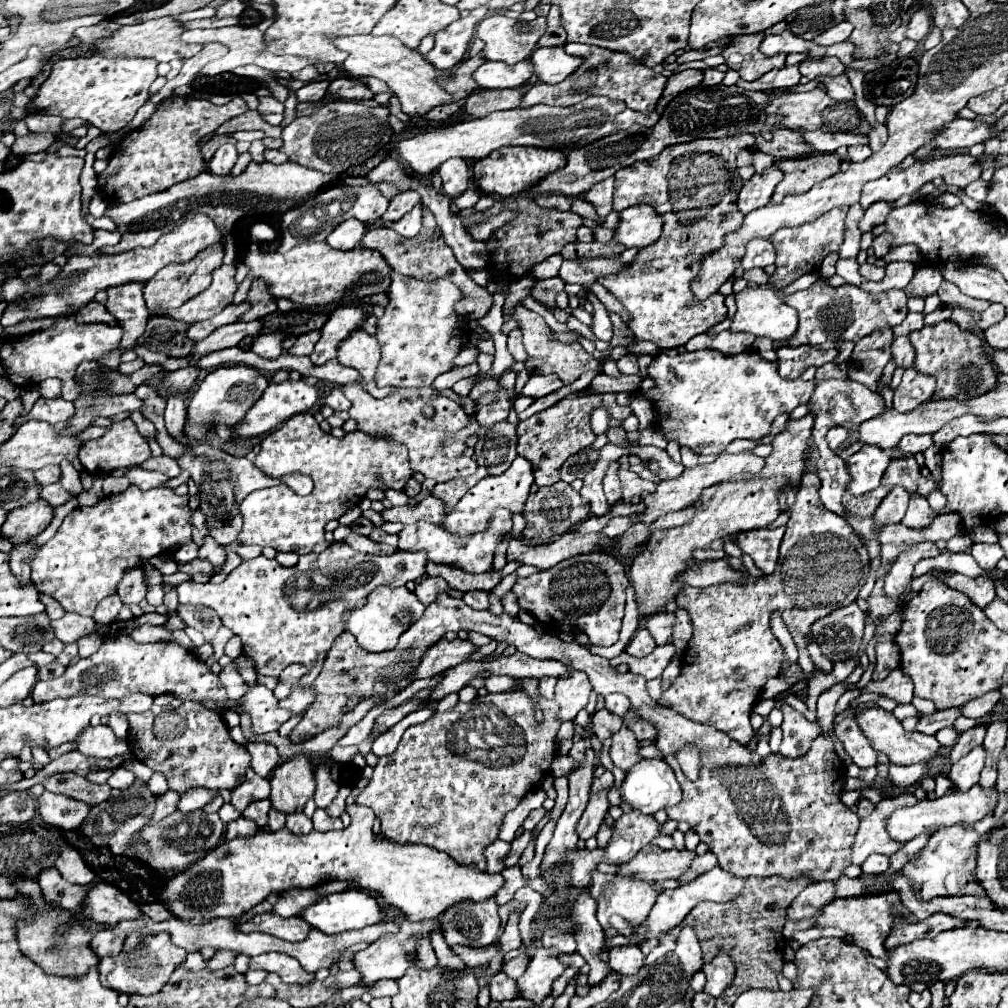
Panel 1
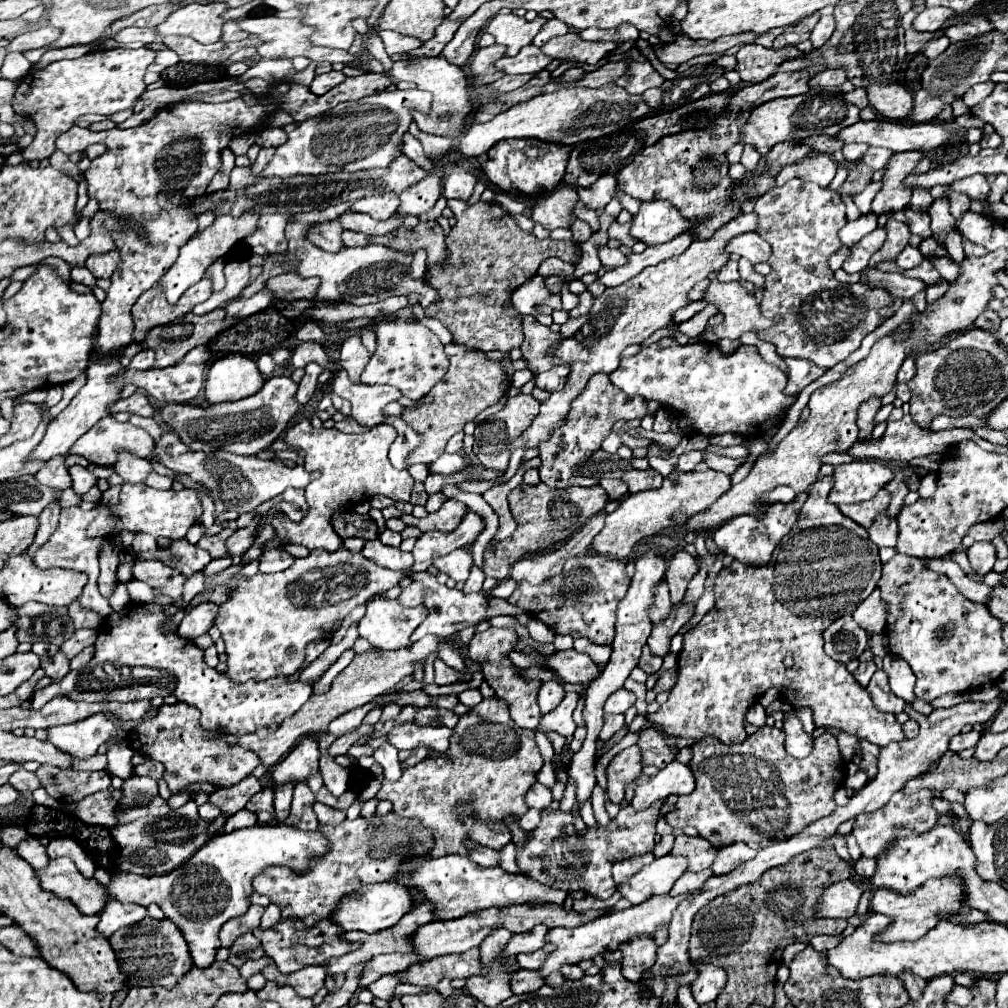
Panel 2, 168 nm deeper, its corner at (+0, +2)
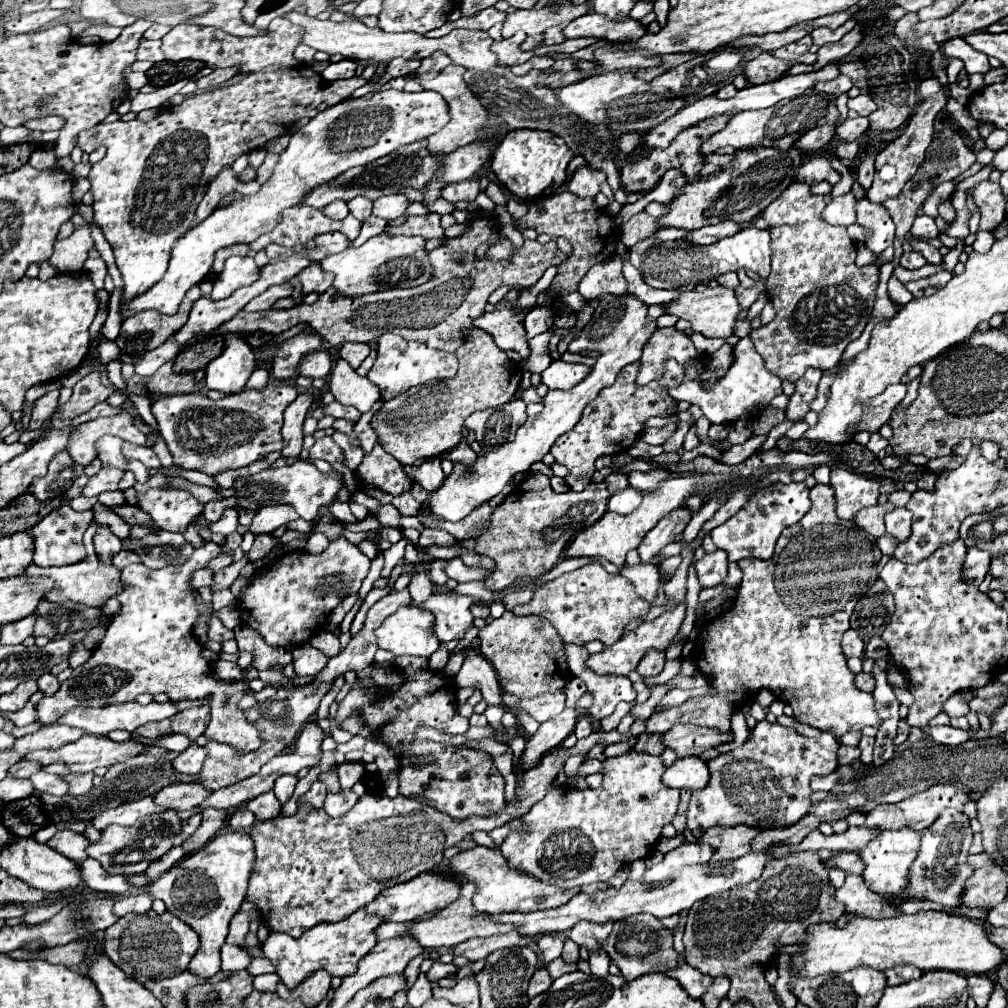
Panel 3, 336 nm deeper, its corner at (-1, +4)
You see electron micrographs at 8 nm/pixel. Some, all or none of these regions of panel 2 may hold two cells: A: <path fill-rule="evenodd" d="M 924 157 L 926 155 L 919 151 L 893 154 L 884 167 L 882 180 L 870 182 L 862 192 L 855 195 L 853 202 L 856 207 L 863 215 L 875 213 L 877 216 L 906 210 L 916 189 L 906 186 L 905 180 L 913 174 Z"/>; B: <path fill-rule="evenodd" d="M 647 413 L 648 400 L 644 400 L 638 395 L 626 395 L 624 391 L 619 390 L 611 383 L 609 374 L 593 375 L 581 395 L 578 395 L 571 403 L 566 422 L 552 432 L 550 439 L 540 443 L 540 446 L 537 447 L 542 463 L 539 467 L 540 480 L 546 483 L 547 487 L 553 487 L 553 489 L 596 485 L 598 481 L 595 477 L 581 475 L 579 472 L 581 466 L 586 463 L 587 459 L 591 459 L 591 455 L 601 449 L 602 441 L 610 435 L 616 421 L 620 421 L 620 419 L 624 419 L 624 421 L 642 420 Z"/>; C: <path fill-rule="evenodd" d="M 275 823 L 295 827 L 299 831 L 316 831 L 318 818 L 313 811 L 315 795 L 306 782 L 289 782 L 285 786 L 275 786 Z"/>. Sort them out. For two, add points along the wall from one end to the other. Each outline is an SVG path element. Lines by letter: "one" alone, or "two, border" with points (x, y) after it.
A: two, border (880, 181), (880, 187), (870, 203), (871, 212)
B: one
C: two, border (297, 783), (293, 788), (289, 813), (282, 821), (283, 823)

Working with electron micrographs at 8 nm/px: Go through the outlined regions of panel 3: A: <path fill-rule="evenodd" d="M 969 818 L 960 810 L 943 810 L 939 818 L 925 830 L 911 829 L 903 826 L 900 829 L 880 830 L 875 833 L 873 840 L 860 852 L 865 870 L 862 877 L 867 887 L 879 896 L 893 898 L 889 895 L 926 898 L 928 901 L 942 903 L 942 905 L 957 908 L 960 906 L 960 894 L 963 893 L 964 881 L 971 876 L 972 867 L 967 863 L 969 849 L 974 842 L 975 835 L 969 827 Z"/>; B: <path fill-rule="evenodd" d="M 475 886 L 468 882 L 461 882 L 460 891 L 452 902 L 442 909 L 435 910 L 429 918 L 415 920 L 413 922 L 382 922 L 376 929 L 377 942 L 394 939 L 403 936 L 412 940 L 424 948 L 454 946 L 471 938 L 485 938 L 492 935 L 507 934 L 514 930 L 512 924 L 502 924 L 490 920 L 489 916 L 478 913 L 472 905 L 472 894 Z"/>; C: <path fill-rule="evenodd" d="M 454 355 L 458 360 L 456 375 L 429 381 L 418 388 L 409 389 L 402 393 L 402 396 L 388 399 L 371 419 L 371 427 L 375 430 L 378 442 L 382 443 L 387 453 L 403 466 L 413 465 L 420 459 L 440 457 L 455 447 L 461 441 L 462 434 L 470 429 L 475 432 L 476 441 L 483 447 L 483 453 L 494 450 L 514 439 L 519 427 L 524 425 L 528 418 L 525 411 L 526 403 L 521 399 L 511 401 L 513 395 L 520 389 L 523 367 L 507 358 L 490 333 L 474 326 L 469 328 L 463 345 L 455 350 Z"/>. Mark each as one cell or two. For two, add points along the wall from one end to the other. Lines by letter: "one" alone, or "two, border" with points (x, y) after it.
A: two, border (921, 831), (920, 847), (918, 854), (910, 865), (908, 883), (903, 895)
B: one
C: two, border (510, 401), (495, 407), (475, 410), (464, 421), (463, 427), (465, 430)

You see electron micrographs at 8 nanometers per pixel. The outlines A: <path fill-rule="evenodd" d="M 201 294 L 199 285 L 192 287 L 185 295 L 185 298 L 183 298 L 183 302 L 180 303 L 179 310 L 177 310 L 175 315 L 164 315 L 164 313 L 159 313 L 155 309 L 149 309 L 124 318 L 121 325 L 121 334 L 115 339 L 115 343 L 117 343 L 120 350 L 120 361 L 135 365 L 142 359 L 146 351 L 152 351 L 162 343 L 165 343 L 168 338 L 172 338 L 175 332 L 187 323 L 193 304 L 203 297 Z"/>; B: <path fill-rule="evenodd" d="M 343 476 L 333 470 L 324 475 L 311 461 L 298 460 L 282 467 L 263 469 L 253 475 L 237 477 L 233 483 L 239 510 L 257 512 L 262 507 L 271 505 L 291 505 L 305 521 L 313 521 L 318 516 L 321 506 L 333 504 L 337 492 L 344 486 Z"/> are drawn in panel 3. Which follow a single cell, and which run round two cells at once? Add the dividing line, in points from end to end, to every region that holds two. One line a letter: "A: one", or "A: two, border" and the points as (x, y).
A: one
B: one

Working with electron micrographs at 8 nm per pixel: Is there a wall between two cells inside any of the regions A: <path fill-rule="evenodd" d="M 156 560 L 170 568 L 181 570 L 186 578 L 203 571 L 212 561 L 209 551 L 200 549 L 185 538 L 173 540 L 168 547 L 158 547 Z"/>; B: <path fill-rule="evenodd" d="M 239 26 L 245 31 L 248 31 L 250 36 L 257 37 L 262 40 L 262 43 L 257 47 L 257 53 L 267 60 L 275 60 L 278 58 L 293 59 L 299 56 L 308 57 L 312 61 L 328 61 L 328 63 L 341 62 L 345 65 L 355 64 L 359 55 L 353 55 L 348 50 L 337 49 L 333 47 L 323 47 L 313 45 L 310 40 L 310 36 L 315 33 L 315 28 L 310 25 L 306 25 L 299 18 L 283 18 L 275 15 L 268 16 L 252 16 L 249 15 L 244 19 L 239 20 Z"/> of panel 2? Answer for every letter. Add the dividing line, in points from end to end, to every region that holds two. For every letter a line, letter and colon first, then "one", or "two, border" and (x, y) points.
A: one
B: one

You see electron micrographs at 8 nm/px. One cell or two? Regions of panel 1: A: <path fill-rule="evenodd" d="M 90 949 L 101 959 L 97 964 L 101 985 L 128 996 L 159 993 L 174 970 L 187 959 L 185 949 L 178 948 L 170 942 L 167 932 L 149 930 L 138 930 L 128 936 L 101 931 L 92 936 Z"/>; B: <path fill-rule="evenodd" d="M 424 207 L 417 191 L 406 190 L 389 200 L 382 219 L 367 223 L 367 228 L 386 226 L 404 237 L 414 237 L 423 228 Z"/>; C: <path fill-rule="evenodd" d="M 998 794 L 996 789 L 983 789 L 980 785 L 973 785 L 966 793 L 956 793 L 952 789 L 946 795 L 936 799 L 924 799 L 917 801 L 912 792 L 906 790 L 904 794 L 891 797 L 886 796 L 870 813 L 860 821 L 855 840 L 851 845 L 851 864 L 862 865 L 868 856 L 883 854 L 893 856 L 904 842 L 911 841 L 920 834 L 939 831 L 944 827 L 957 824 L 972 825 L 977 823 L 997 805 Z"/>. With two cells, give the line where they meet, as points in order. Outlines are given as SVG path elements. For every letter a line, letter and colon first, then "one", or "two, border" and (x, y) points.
A: two, border (125, 936), (121, 951), (113, 956), (106, 956), (101, 960)
B: two, border (420, 202), (398, 220), (388, 222), (381, 219)
C: two, border (917, 802), (896, 808), (884, 821), (884, 827), (888, 834), (902, 844)

